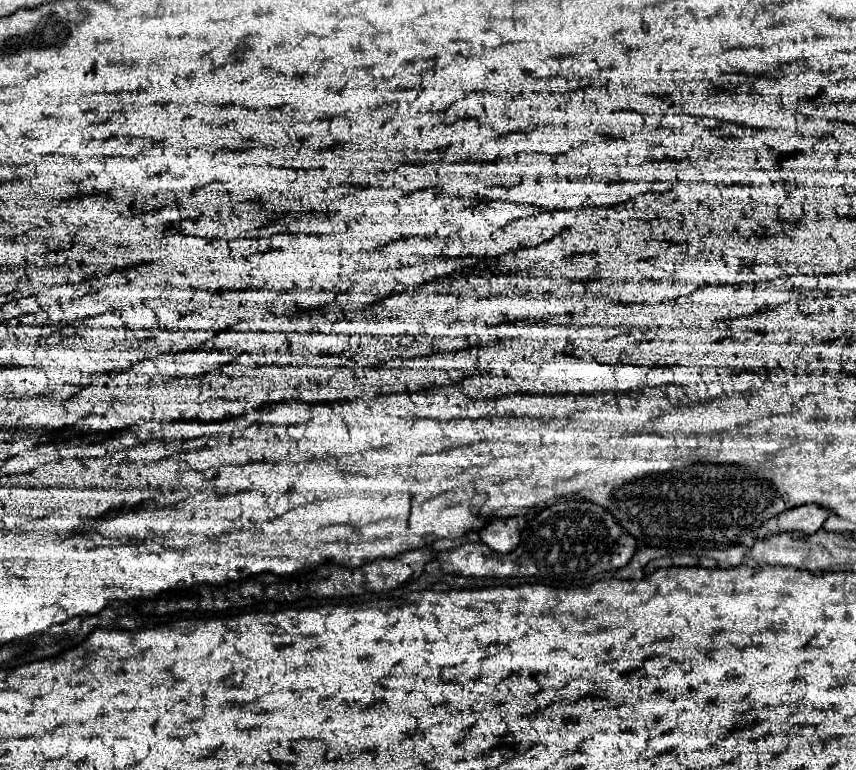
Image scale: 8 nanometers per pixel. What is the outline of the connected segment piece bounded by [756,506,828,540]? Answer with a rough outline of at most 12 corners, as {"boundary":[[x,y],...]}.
{"boundary":[[800,506],[766,520],[756,530],[762,540],[782,532],[814,534],[828,510]]}

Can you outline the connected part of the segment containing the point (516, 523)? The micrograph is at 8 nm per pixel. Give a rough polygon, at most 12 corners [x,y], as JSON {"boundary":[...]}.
{"boundary":[[524,516],[498,518],[478,534],[498,554],[512,552]]}

